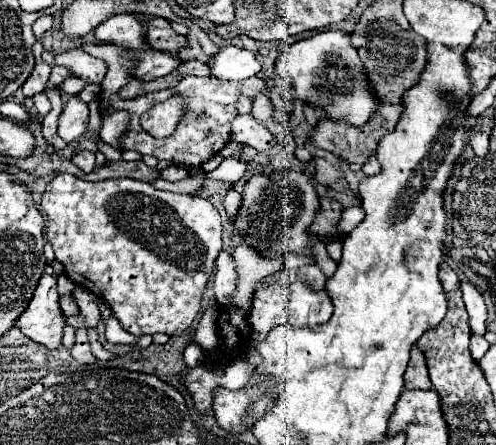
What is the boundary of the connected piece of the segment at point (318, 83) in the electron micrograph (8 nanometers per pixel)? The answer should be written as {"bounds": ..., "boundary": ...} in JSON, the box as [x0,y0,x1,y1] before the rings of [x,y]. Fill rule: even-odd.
{"bounds":[277,32,377,126],"boundary":[[[321,32],[291,44],[279,56],[277,72],[281,78],[291,80],[301,100],[313,106],[321,106],[325,114],[335,120],[343,118],[353,126],[361,126],[375,110],[377,98],[373,98],[371,88],[367,86],[367,78],[363,76],[363,64],[359,62],[357,50],[351,46],[349,36],[345,32]]]}

